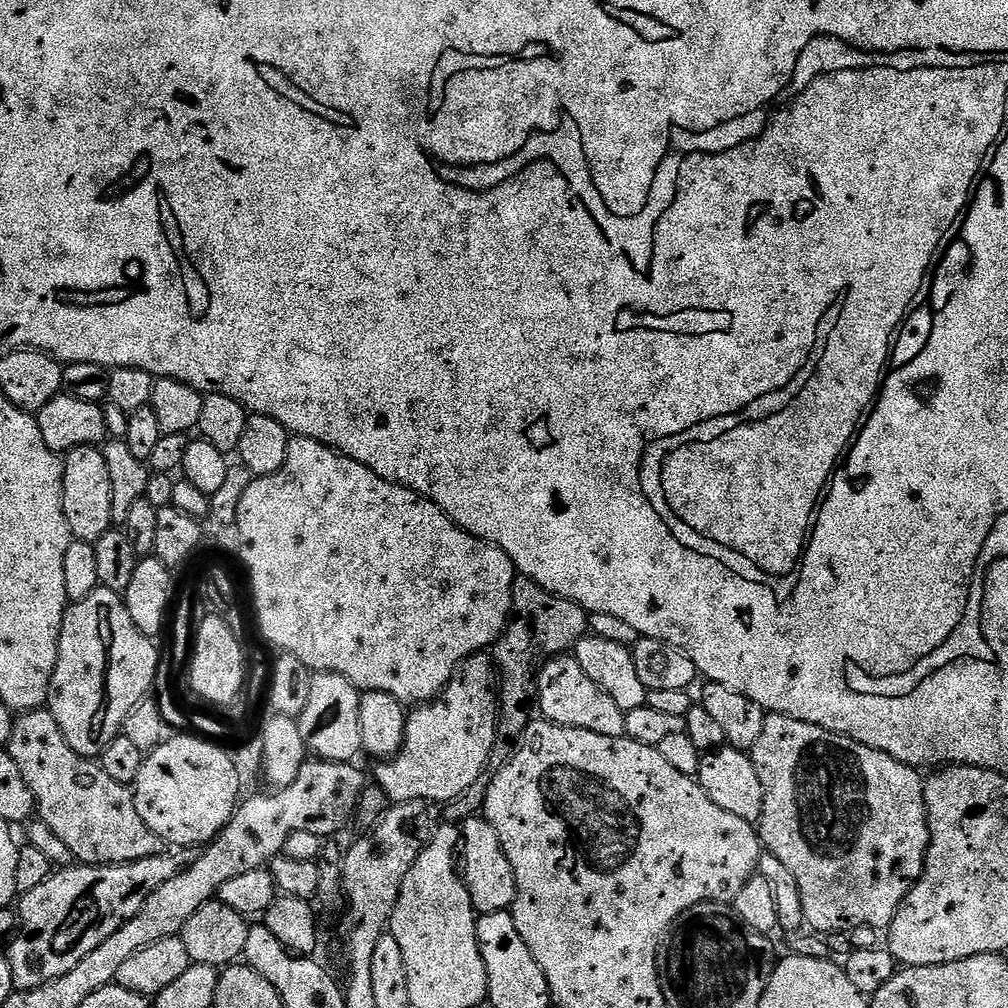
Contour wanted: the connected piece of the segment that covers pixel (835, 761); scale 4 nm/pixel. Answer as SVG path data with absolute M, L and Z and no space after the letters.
M777 712L765 715L762 734L758 737L758 742L754 742L750 755L764 787L764 812L758 821L760 843L767 852L774 854L774 858L778 858L778 862L782 862L782 866L786 866L786 870L790 870L790 874L794 874L794 882L802 894L802 910L807 927L820 934L827 934L826 932L847 934L855 928L877 930L889 928L894 922L894 914L898 914L898 906L918 882L928 853L928 815L924 801L925 777L909 764L890 758L890 754L882 750L874 750L862 742L854 742L830 730L822 730L822 726L814 726L810 722L802 722L798 718L790 718L786 714Z

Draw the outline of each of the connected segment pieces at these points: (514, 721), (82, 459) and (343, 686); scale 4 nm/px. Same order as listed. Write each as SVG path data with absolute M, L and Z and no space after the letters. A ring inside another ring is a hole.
M517 575L512 587L512 610L508 624L494 648L498 673L498 728L501 733L523 736L530 722L528 707L538 696L540 669L555 656L571 653L589 631L589 613L561 596L542 590L530 578Z
M82 446L70 450L64 457L64 513L72 531L73 540L96 544L102 534L113 531L110 506L114 506L114 493L110 491L110 473L106 471L106 458L99 447Z
M317 672L310 682L310 698L306 710L298 718L305 749L317 760L346 764L362 752L362 729L358 722L361 689L355 688L342 674Z

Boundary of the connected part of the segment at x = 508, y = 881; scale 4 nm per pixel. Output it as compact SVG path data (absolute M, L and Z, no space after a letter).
M483 815L469 816L459 825L459 855L462 857L462 879L472 899L472 907L477 913L509 911L516 897L516 879L514 870L494 834L494 826L485 820Z

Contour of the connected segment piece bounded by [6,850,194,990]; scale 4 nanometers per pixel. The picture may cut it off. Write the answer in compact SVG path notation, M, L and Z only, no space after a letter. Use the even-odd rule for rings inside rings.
M165 850L157 856L142 858L125 864L86 864L83 866L64 866L53 871L42 886L34 886L34 890L23 893L19 897L18 911L20 937L6 949L8 965L12 971L12 983L19 990L34 990L38 986L46 986L46 982L54 982L54 978L62 978L62 974L70 974L90 950L98 950L114 930L122 927L125 920L134 918L138 910L162 886L162 882L170 882L180 869L191 864L193 853L188 850Z

